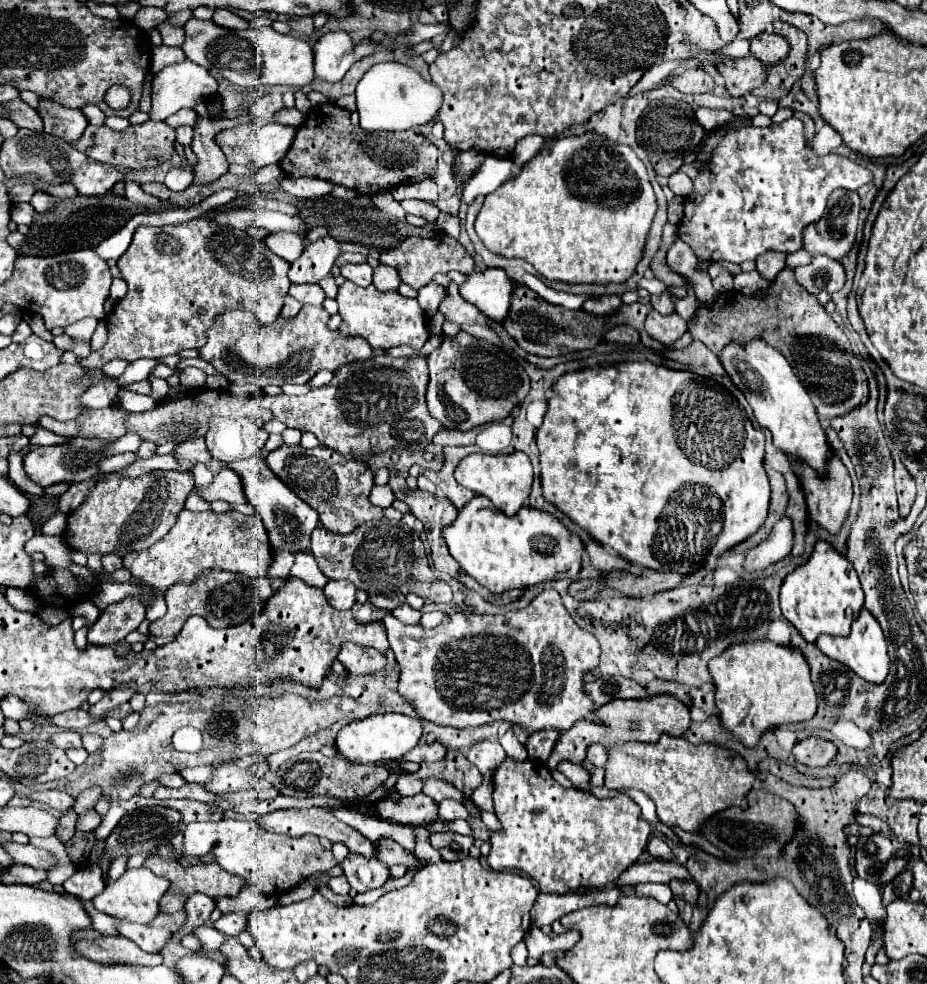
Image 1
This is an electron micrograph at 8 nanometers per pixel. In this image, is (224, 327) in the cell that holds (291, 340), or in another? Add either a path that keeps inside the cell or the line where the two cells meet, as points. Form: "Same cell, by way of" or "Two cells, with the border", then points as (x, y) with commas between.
Same cell, by way of (290, 338), (261, 356), (235, 349)

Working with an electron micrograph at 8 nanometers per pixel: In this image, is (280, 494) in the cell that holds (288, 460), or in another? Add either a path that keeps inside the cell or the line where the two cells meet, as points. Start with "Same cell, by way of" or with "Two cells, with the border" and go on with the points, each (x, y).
Two cells, with the border (264, 457), (270, 471), (284, 485), (287, 485), (296, 493), (300, 499), (303, 499), (318, 512), (321, 526)

